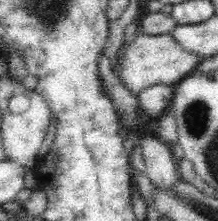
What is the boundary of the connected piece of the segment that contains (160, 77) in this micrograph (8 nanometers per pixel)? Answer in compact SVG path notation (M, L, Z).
M138 32L132 43L124 46L120 51L115 73L124 87L137 96L142 88L148 88L148 86L158 84L174 86L184 76L197 69L200 59L195 53L186 52L180 48L171 33L150 36L150 34Z

